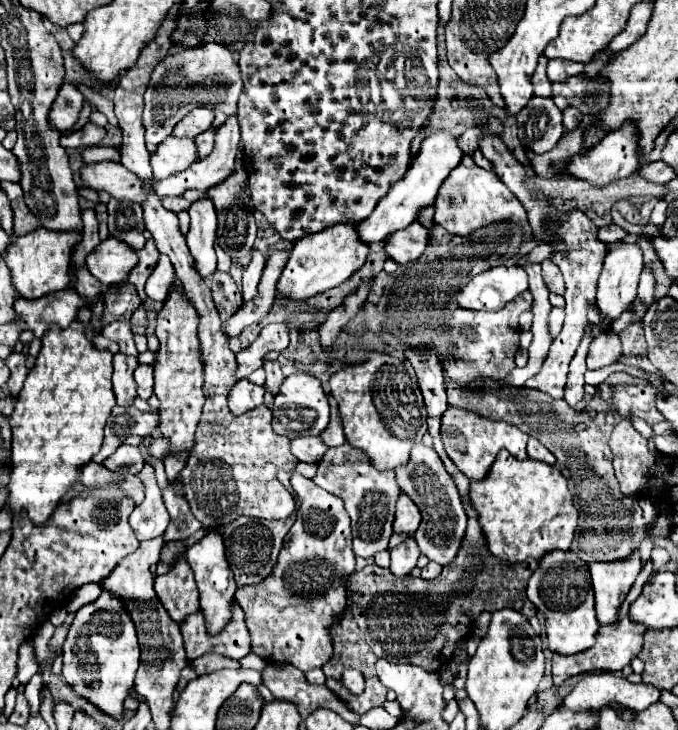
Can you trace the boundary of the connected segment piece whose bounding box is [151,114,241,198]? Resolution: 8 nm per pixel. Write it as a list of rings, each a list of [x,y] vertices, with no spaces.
[[[227,116],[225,124],[221,124],[219,128],[215,128],[215,146],[213,146],[213,152],[205,158],[201,158],[199,162],[193,162],[187,170],[163,180],[163,182],[155,182],[151,180],[151,186],[155,186],[155,192],[159,194],[159,198],[163,196],[179,196],[183,194],[187,188],[199,188],[199,190],[207,190],[215,184],[219,184],[221,180],[225,180],[231,172],[233,172],[233,162],[235,162],[235,154],[237,154],[237,148],[239,148],[239,124],[237,124],[237,116]]]

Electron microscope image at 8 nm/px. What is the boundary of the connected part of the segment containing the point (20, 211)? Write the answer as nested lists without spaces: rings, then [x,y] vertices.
[[[17,198],[11,202],[11,210],[15,214],[15,226],[13,226],[13,232],[17,236],[23,236],[31,230],[35,230],[39,226],[37,218],[31,214],[31,210],[27,210],[27,204],[23,202],[23,198]]]

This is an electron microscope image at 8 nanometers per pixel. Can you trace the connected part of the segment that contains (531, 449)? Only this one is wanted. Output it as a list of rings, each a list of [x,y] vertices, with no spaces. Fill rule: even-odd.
[[[529,438],[527,444],[527,456],[539,462],[547,462],[547,464],[555,464],[555,456],[537,440],[537,438]]]

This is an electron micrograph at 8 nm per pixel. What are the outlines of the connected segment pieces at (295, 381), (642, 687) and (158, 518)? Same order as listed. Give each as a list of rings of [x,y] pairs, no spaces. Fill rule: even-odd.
[[[295,372],[285,378],[279,394],[273,402],[273,430],[289,438],[297,436],[317,436],[329,424],[329,402],[321,388],[321,382],[309,372]]]
[[[611,672],[585,674],[583,680],[565,698],[565,706],[571,712],[599,710],[599,706],[617,702],[631,710],[645,710],[659,700],[659,690],[651,684],[633,684],[623,676]]]
[[[147,454],[147,464],[141,472],[143,478],[147,478],[145,500],[129,516],[129,524],[139,540],[151,540],[151,538],[163,534],[169,524],[169,514],[161,500],[161,490],[157,488],[157,480],[155,480],[153,468],[149,464],[149,458],[151,458],[151,454]]]

